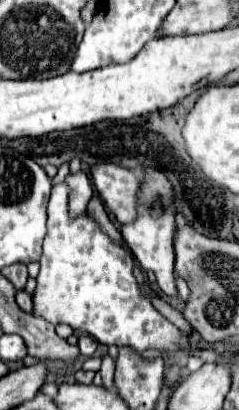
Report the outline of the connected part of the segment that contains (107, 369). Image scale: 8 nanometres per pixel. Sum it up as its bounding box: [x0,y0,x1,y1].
[101,355,113,389]

